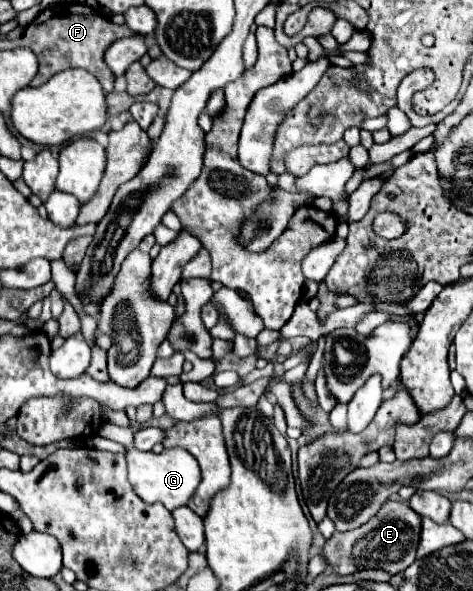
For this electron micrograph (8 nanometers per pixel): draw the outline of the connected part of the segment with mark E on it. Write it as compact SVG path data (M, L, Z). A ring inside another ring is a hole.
M386 501L376 517L366 525L348 533L334 533L322 547L322 557L338 575L352 575L362 569L384 569L390 575L402 573L416 559L416 547L420 541L422 517L410 509L404 501Z

